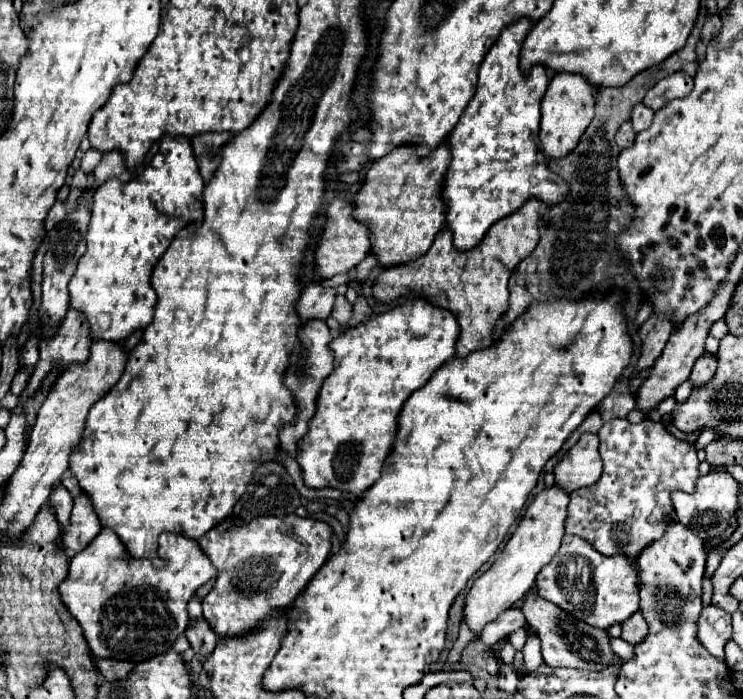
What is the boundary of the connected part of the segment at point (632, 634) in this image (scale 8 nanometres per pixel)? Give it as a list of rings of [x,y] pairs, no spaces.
[[[638,611],[636,615],[632,615],[632,619],[628,619],[628,623],[624,623],[622,627],[622,639],[636,645],[636,643],[642,643],[648,635],[648,623],[644,621],[642,613]]]

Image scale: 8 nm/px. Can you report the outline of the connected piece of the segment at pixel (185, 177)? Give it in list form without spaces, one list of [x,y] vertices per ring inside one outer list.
[[[166,135],[160,143],[158,153],[164,157],[164,161],[152,161],[138,175],[138,179],[132,179],[128,183],[110,179],[94,193],[92,219],[86,233],[86,253],[80,257],[78,269],[68,283],[70,307],[84,315],[90,327],[90,337],[94,341],[124,341],[134,331],[144,329],[152,321],[156,293],[150,285],[150,273],[172,243],[172,239],[178,235],[178,231],[182,231],[188,223],[192,225],[202,221],[204,181],[196,171],[196,159],[192,155],[190,141],[184,137]]]

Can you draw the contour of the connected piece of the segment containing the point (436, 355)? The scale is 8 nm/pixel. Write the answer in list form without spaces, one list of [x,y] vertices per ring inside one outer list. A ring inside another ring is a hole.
[[[408,299],[402,305],[392,307],[382,315],[374,315],[332,339],[330,349],[334,351],[334,369],[322,383],[308,433],[298,443],[296,461],[300,465],[304,485],[312,489],[334,487],[360,497],[380,477],[384,459],[388,457],[396,435],[396,417],[402,405],[416,389],[426,385],[438,367],[454,357],[458,335],[460,329],[450,311],[432,307],[426,299]]]

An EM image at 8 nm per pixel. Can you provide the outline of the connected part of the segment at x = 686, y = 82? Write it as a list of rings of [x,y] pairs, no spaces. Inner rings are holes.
[[[684,71],[672,73],[664,79],[660,79],[644,97],[644,105],[650,107],[652,111],[658,111],[660,107],[664,107],[668,101],[678,99],[688,95],[688,91],[692,91],[692,77],[686,75]]]

